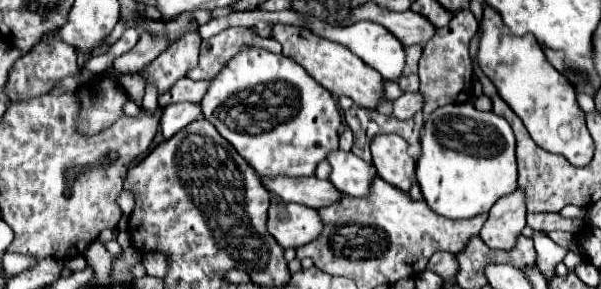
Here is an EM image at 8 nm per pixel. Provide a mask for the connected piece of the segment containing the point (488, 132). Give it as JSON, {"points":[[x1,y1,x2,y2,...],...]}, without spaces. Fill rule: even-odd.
{"points":[[471,103,445,105,425,117,425,129,421,137,423,155,417,161,417,181,427,205,449,219,469,219,479,213,487,213,503,195,517,189,517,163,515,163,515,135,509,123,493,111,477,111]]}

